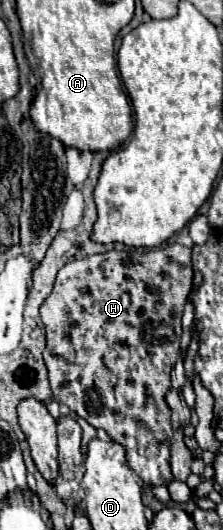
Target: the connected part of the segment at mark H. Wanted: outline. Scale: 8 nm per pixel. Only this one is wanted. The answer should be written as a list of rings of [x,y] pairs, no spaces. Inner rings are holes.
[[[168,244],[164,248],[156,250],[110,250],[104,254],[88,256],[82,260],[74,260],[66,264],[58,276],[52,294],[46,298],[46,302],[40,308],[40,316],[46,328],[46,350],[44,350],[44,362],[48,368],[50,376],[50,388],[54,394],[54,400],[62,402],[68,406],[70,412],[76,412],[80,418],[84,418],[88,424],[94,428],[102,428],[108,432],[108,436],[122,444],[126,448],[126,458],[130,468],[136,472],[136,476],[146,484],[146,486],[160,486],[160,484],[170,484],[172,472],[170,472],[170,442],[172,442],[172,426],[170,426],[170,408],[166,404],[166,392],[170,390],[170,372],[176,364],[178,352],[180,352],[180,336],[182,336],[182,312],[186,298],[192,288],[192,260],[190,260],[190,248],[180,246],[180,244]]]

